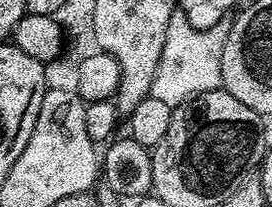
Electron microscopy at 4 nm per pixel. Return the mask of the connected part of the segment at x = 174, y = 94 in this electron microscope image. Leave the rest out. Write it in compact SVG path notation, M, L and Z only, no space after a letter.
M184 16L174 18L174 26L168 31L167 43L160 55L150 93L151 97L162 100L173 108L177 108L190 97L222 86L221 57L224 40L220 36L211 37L213 35L210 30L190 29L186 23Z

